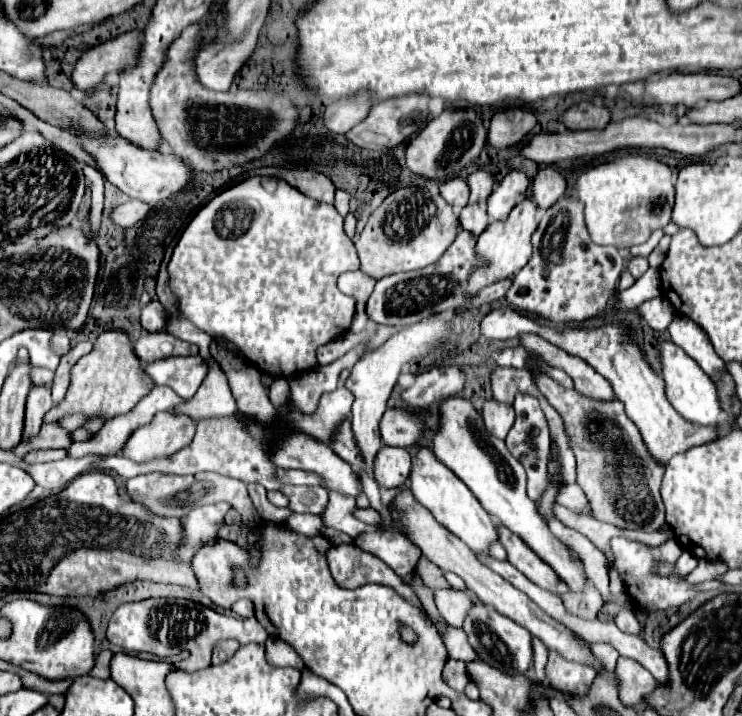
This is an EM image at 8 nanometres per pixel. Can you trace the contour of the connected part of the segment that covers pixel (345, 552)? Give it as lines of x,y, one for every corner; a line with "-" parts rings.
354,544
332,546
332,550
328,552
328,564
334,580
340,582
340,586
344,588
356,588
366,582
382,582
406,596
412,604
418,606
420,602
416,594
412,594
410,586
402,584
392,568
388,568
378,556
364,552

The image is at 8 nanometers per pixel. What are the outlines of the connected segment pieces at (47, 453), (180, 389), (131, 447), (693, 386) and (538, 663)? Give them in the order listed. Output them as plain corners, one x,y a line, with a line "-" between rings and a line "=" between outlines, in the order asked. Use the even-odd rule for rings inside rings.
38,450
38,452
32,452
24,458
26,464
36,464
36,462
52,462
52,460
62,460
66,458
64,450
=
168,356
142,364
144,376
158,386
170,386
178,396
190,400
200,388
208,368
202,356
=
160,412
150,424
136,428
122,446
122,456
134,462
150,462
154,458
174,456
194,438
194,422
188,416
=
664,342
662,344
662,378
666,382
666,394
676,412
700,426
716,426
722,418
722,408
716,392
716,384
704,374
704,370
676,344
=
532,638
532,646
534,646
534,670
536,670
536,678
538,680
544,680
544,664
548,662
548,650
546,646
538,640
538,638

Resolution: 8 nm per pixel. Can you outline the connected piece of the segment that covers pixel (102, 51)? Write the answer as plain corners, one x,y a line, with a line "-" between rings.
128,32
84,52
72,74
74,86
84,94
92,94
110,70
122,70
134,64
140,40
140,32

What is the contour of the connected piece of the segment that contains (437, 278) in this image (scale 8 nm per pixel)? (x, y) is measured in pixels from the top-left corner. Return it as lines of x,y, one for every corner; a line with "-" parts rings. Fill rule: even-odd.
460,232
456,240
452,242
452,246
442,254
442,258
436,264
430,264
414,272
392,274
392,276
378,280
366,304
366,312
370,320
374,320
376,324
384,324
384,326
404,328
408,324
424,320
432,312
462,308
462,304
466,304
464,302
466,280
468,280
468,274
472,272
472,266
476,264
474,244
476,244
476,238
472,234

